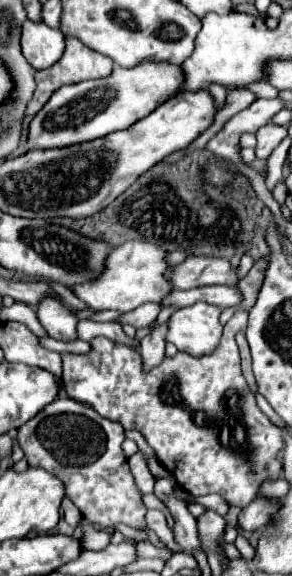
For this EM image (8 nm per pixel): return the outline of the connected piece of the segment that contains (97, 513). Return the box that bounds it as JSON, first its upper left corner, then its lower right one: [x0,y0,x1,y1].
[17,398,149,530]

